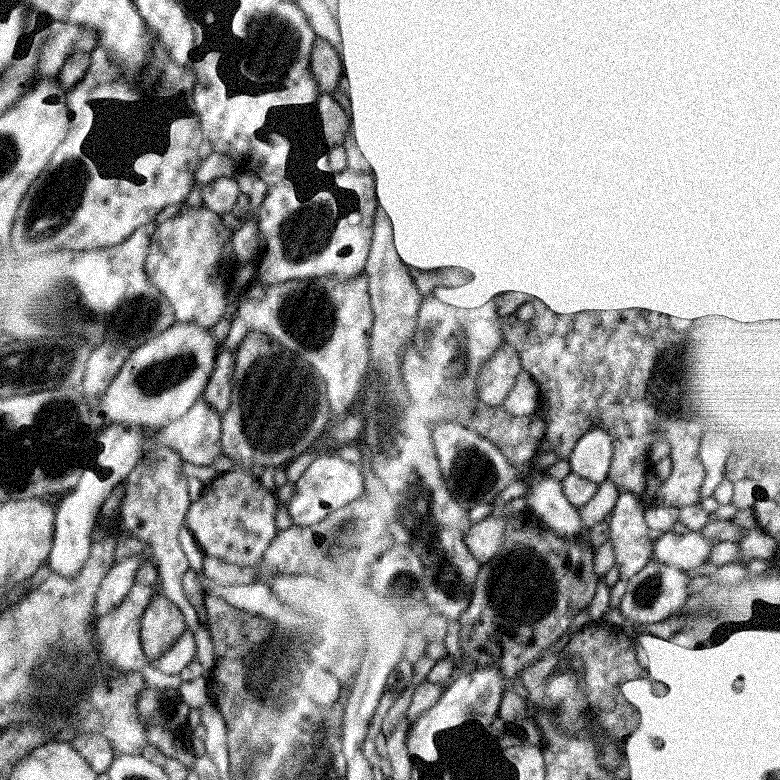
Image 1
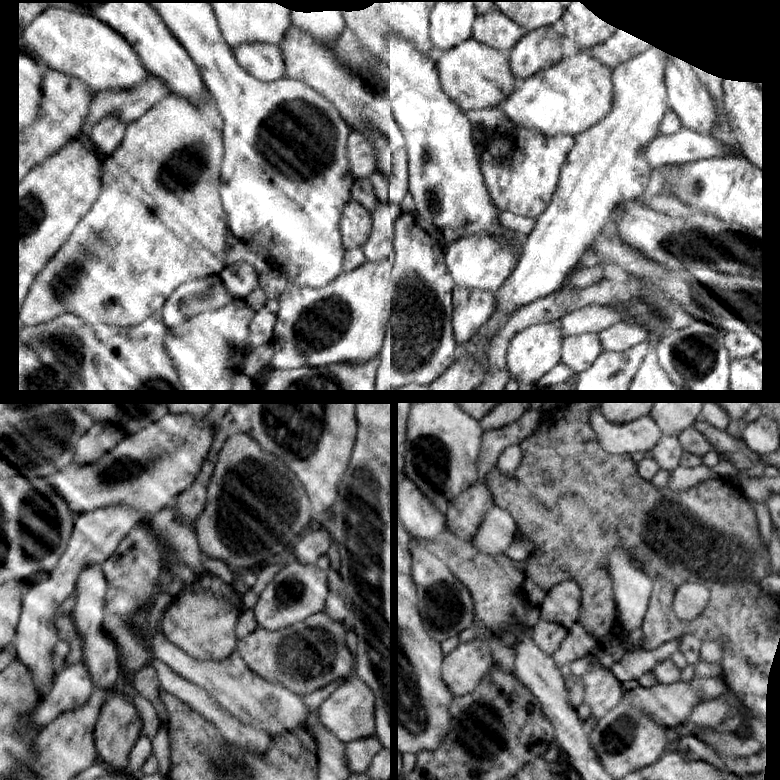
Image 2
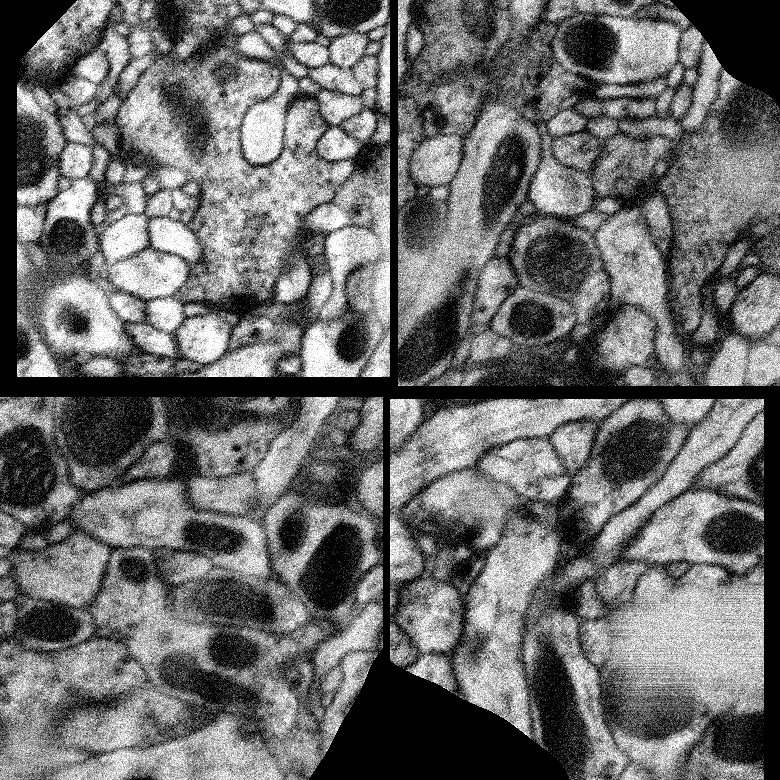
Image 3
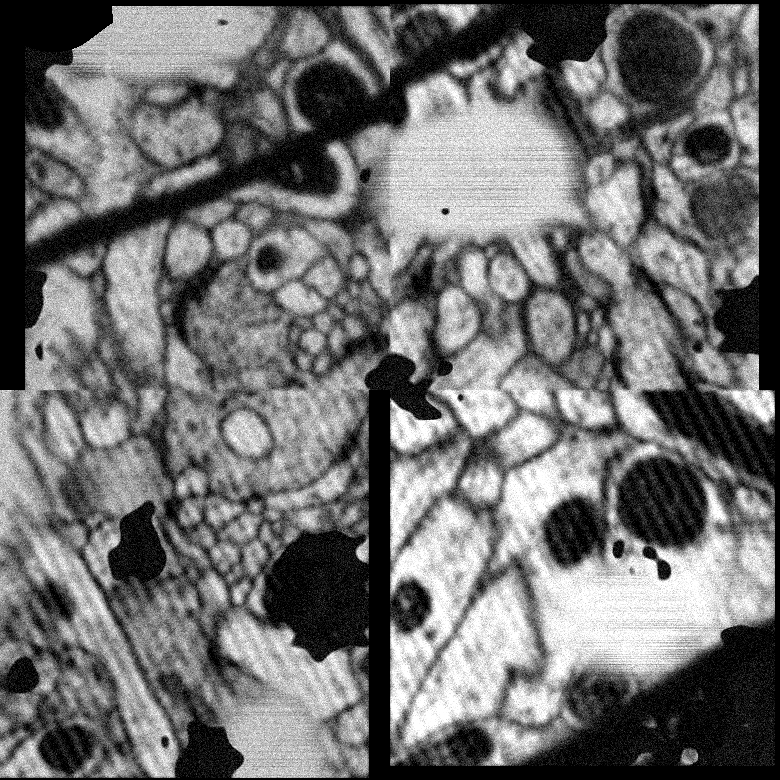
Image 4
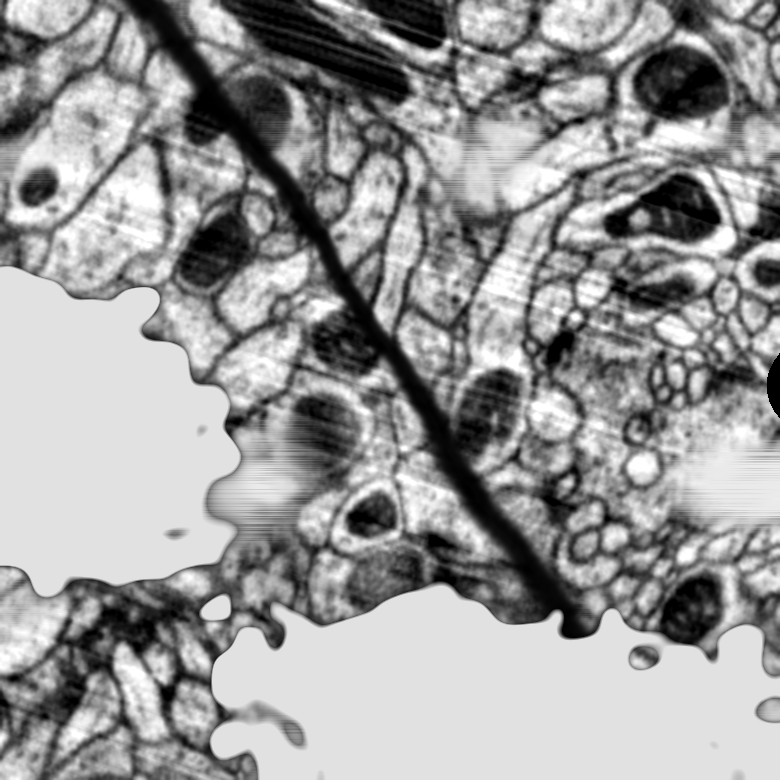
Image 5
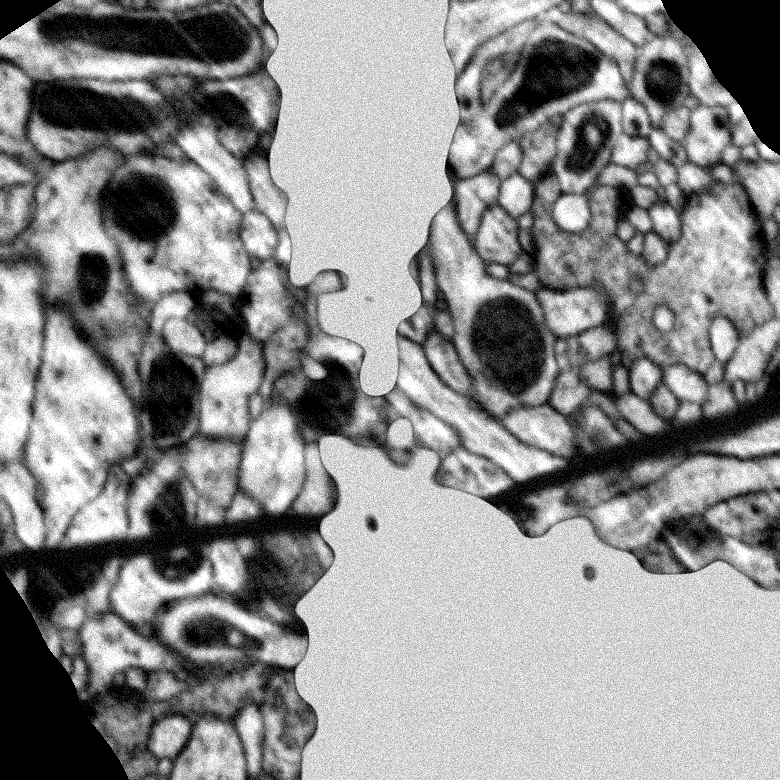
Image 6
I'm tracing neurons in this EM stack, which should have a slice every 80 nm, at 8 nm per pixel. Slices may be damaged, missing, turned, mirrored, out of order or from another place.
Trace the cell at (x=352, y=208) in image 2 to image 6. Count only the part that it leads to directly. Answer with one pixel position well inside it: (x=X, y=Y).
(x=259, y=235)

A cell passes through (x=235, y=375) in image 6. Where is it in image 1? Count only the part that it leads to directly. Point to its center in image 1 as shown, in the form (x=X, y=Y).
(x=186, y=253)

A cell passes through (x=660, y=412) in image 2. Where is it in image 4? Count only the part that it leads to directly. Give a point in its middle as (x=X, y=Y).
(x=328, y=278)

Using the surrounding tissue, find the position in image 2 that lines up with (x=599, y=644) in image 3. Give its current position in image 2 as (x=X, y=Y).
(x=368, y=154)

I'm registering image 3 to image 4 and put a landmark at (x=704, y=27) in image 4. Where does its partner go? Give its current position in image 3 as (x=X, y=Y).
(x=47, y=413)

